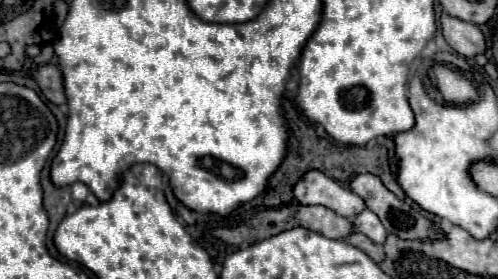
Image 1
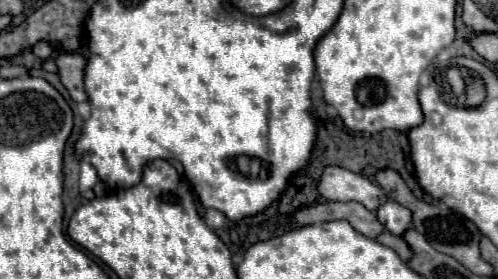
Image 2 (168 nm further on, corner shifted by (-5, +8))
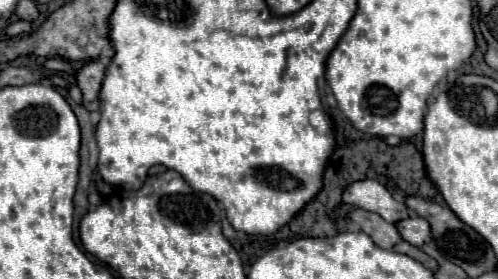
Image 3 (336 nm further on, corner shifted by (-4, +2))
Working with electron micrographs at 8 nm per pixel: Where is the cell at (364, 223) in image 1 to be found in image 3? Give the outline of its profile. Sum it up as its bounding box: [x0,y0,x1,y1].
[396,216,430,246]

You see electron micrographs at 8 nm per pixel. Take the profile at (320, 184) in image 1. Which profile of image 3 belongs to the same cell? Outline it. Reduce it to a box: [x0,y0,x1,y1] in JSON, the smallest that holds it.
[342,178,408,222]

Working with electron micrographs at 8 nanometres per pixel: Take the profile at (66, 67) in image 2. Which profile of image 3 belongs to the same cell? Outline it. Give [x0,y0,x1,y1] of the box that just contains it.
[74,60,106,112]

